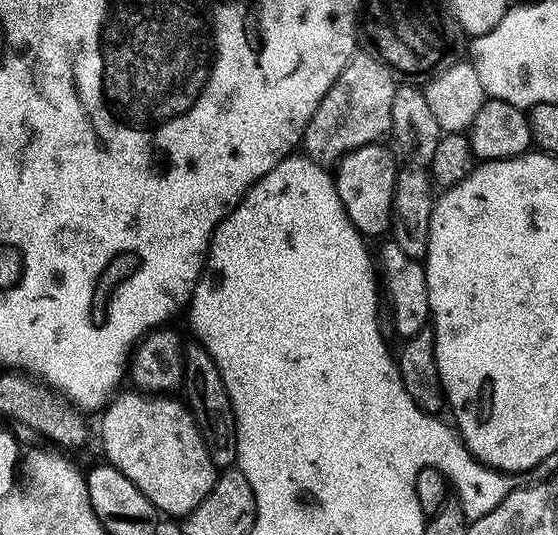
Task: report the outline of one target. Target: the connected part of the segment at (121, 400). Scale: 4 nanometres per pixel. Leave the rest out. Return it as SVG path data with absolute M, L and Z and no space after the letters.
M117 392L99 414L100 445L108 456L105 457L107 464L122 471L122 475L126 475L126 479L130 479L130 483L134 483L134 487L138 487L138 491L142 491L142 495L146 495L146 499L150 499L152 506L163 516L165 513L168 517L183 519L195 511L206 499L206 495L210 495L218 476L218 470L206 451L202 435L187 408L179 400L171 401L173 398L168 395L124 392Z

